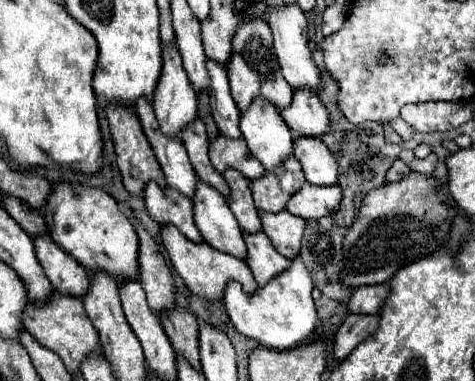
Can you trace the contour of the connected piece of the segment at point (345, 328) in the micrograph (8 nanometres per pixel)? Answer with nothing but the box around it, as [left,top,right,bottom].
[334,315,380,359]

